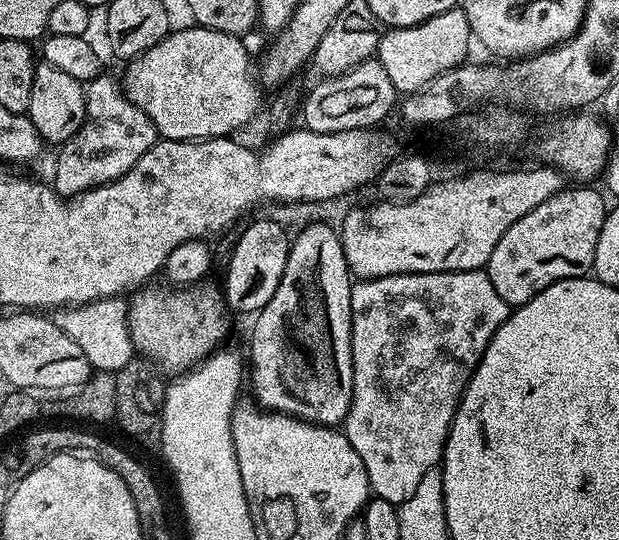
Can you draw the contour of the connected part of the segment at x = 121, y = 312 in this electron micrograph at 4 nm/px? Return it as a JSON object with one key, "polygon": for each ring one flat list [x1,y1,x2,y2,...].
{"polygon":[[122,297,99,299,80,307,63,308,53,319,71,340,81,346,92,367,102,373,115,373,130,363,136,350,129,333,129,302]]}

